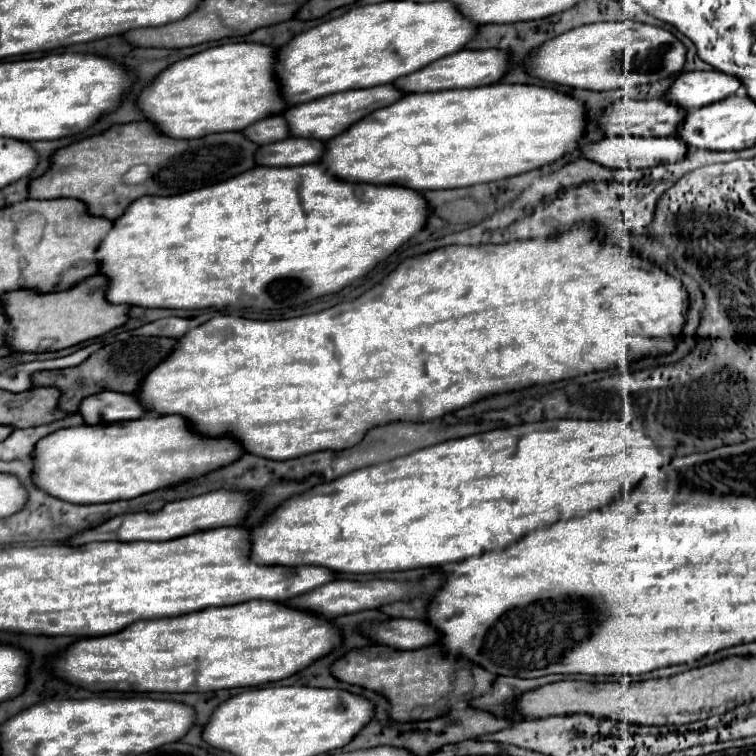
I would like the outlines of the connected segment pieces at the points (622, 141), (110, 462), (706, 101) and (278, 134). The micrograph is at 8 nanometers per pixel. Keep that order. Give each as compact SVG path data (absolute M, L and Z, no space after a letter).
M605 137L597 143L587 143L583 149L583 159L591 159L609 169L643 169L655 167L659 163L675 163L685 157L687 147L679 143L677 137Z
M145 415L135 421L121 421L109 425L81 425L71 429L59 429L47 435L35 447L33 469L35 483L41 485L53 497L71 503L109 503L119 499L133 499L159 487L171 487L183 479L195 479L195 475L207 475L215 467L227 467L243 455L243 445L233 437L203 437L191 429L191 423L181 415Z
M715 69L685 71L665 91L665 99L669 103L679 105L683 111L691 111L721 101L733 95L739 87L741 87L739 79Z
M273 115L273 117L261 119L259 123L253 123L251 127L243 129L243 135L247 139L253 139L253 143L257 143L257 145L267 145L267 143L275 143L279 139L287 139L289 129L287 129L283 115Z

